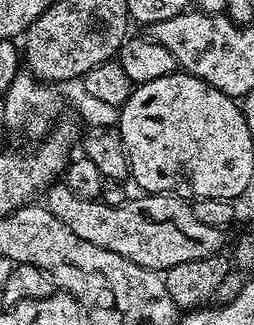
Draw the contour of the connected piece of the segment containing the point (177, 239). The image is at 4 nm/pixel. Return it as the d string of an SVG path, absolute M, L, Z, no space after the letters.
M56 181L47 188L45 192L45 206L49 209L49 213L53 213L53 217L57 217L57 221L61 221L61 225L66 225L69 229L73 229L73 233L77 233L77 237L81 237L84 241L90 241L92 245L101 245L101 249L109 249L113 253L117 253L121 257L125 257L129 261L133 261L137 265L142 267L148 267L150 271L157 271L165 273L173 265L181 265L184 261L197 261L201 257L209 257L210 255L220 254L224 250L223 248L223 234L225 234L224 228L215 227L213 224L206 224L203 221L199 221L193 215L192 204L186 199L181 199L177 195L152 195L150 193L143 193L138 196L128 198L125 205L105 205L99 199L79 199L77 193L73 193L73 189L67 187L66 182Z

